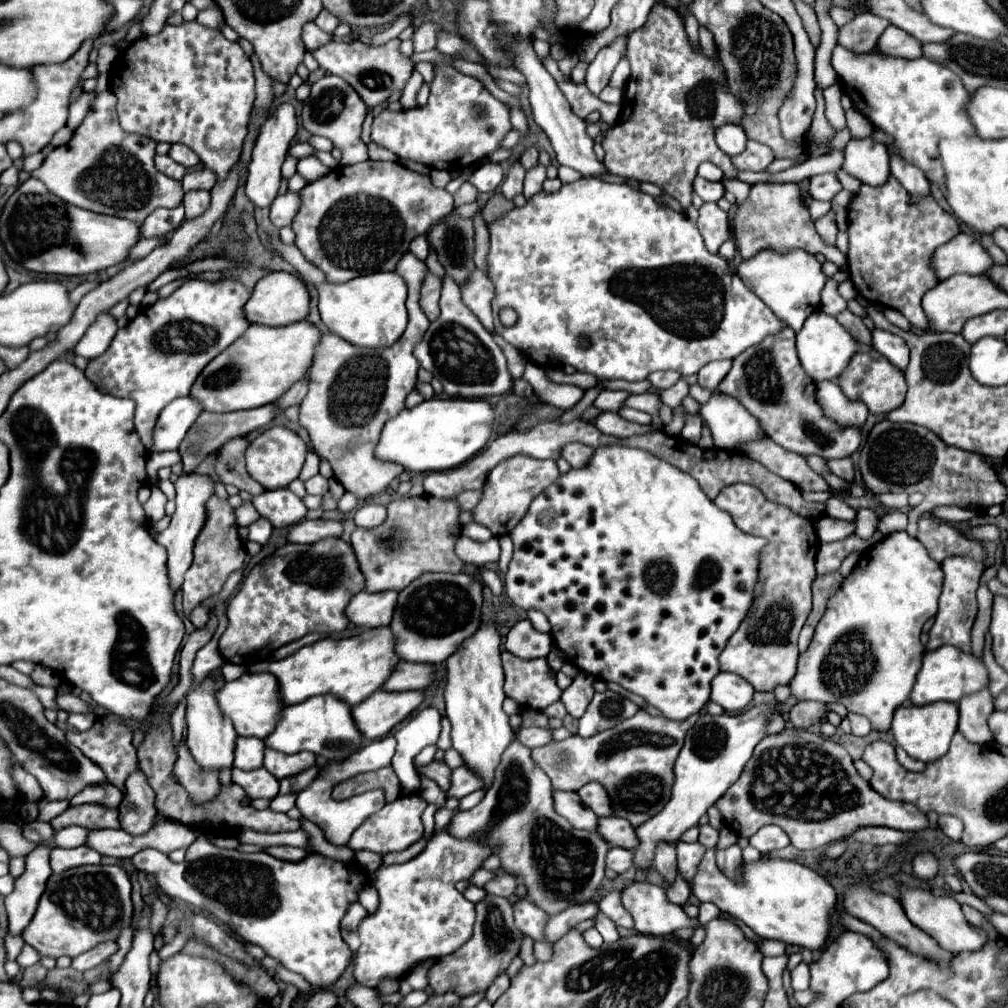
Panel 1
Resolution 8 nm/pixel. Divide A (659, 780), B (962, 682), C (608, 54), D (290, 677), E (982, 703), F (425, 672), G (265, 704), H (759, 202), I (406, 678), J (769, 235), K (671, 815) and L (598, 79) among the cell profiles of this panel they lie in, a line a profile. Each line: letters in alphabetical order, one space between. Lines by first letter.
A
B
C L
D
E
F I
G
H J
K

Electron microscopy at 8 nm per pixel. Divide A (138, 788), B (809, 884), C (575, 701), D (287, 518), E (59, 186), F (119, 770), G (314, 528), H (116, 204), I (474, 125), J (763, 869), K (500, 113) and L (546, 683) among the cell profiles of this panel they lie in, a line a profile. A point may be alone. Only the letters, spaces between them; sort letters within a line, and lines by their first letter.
A
B J
C
D
E H
F
G
I K
L

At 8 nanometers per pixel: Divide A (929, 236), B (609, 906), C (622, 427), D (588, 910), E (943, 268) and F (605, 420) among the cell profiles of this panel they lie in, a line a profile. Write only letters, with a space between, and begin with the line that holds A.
A
B
C F
D
E

